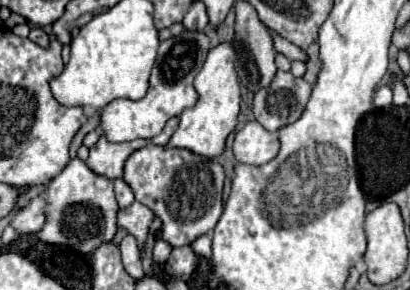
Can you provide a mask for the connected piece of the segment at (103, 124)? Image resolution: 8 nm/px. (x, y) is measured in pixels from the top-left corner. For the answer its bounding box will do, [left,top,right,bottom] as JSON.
[99,31,209,143]

